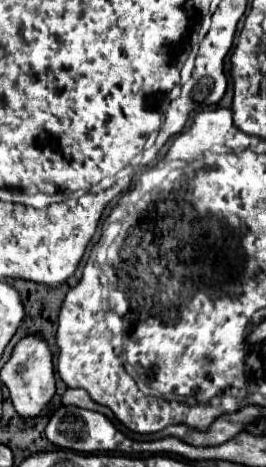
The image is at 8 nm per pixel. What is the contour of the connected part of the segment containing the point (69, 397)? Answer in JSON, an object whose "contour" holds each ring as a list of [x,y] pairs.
{"contour":[[[69,388],[65,394],[63,394],[63,404],[69,404],[69,406],[77,406],[77,408],[87,408],[91,410],[91,398],[87,392],[83,392],[81,388],[73,390]]]}

